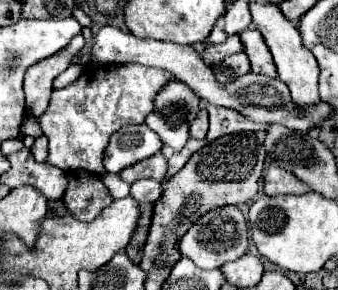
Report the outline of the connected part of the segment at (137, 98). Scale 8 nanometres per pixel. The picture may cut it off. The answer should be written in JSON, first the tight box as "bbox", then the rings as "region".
{"bbox":[39,65,171,175],"region":[[[145,65],[97,67],[85,71],[73,85],[55,89],[39,125],[49,139],[49,163],[63,171],[87,171],[103,175],[103,151],[109,137],[123,123],[143,123],[153,111],[153,97],[171,79],[169,73]]]}

